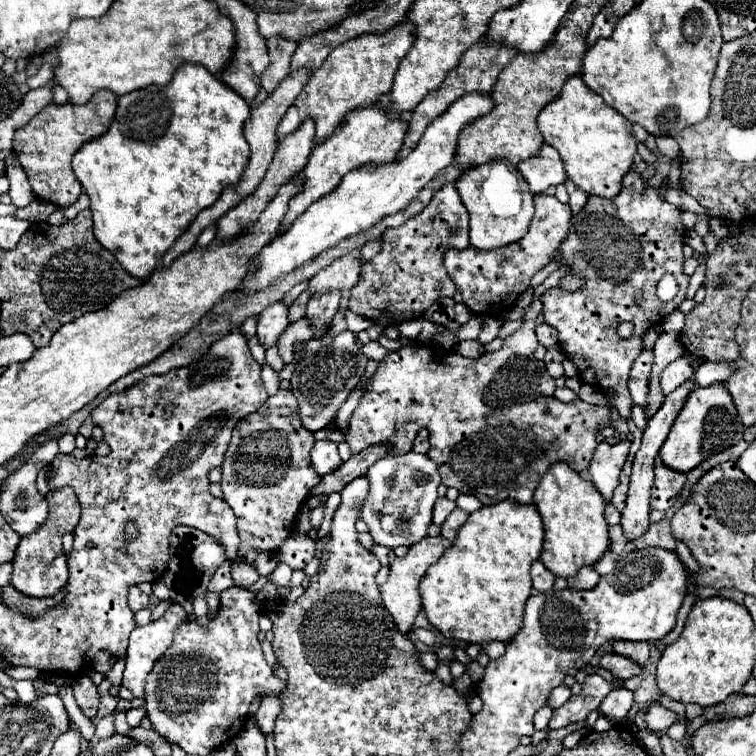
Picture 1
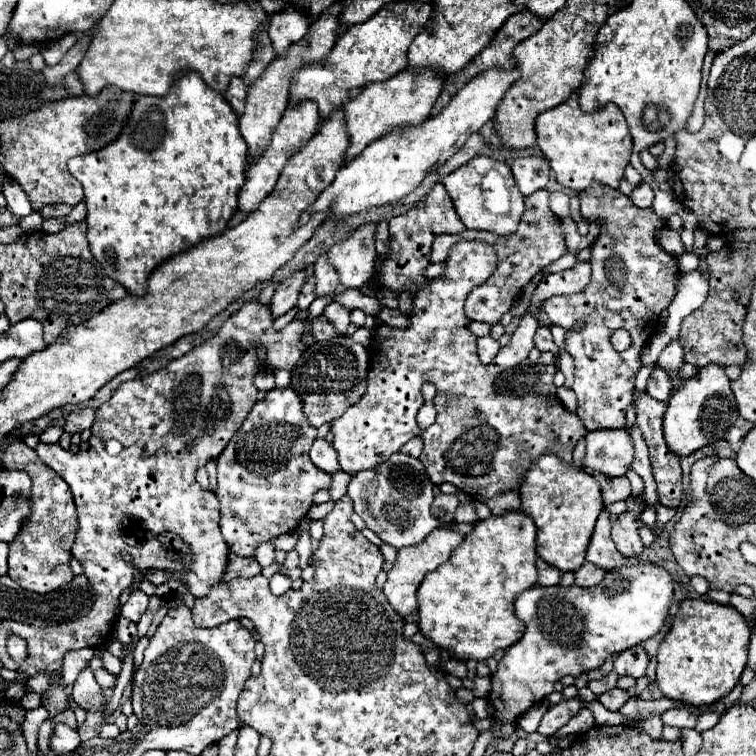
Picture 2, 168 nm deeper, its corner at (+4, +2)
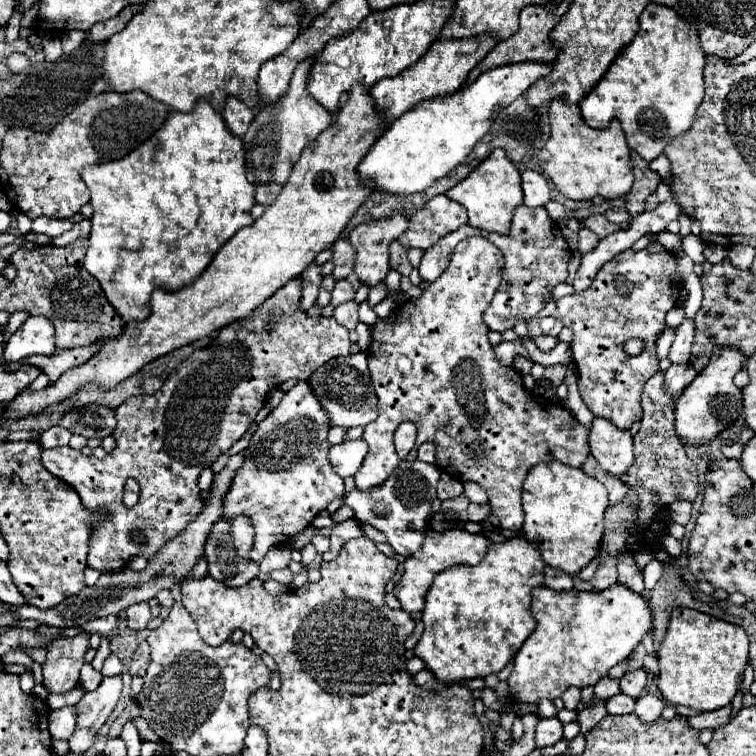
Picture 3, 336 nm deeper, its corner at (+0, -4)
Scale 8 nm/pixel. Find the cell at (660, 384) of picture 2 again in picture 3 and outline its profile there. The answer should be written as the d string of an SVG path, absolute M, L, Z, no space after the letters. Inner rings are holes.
M671 365L665 373L665 393L671 397L679 397L683 387L689 385L697 373L691 369L691 365Z

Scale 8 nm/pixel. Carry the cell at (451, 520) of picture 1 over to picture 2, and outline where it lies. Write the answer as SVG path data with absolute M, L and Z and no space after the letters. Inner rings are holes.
M463 503L457 507L455 511L455 521L457 523L475 523L477 521L477 513L475 513L475 503Z

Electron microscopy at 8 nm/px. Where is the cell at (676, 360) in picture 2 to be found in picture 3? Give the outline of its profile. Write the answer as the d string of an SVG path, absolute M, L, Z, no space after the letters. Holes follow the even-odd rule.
M685 319L679 327L677 327L677 337L671 345L669 351L669 361L671 363L689 363L689 355L691 355L691 343L693 343L693 321Z

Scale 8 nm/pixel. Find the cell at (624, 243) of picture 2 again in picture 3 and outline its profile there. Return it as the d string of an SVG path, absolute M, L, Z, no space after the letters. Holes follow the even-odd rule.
M649 243L641 251L627 249L615 255L615 259L611 259L599 269L589 289L581 293L573 293L557 301L557 317L563 321L565 327L573 331L571 349L573 349L573 363L579 375L581 399L593 411L595 417L603 417L611 421L617 429L629 429L635 421L641 419L641 403L639 403L641 387L651 375L659 371L659 361L655 355L655 341L659 333L665 329L667 311L677 305L683 291L683 283L675 267L677 267L675 255L669 253L659 243ZM633 337L641 337L645 343L643 351L635 357L623 351L623 343Z

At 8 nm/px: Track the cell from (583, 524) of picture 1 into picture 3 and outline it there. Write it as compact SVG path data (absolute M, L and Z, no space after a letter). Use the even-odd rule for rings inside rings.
M561 461L535 465L523 483L523 537L539 545L547 565L577 575L597 553L603 537L603 513L607 509L605 485Z

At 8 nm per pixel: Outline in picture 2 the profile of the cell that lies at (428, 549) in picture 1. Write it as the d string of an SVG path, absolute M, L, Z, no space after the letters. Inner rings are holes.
M435 529L433 533L429 533L429 537L425 537L425 541L411 545L411 547L403 547L397 553L397 559L393 563L393 569L387 573L387 583L383 587L383 593L387 595L389 603L397 609L397 613L401 617L411 615L413 611L417 611L417 589L423 581L423 577L429 571L435 571L441 563L449 561L453 549L465 539L463 533L459 531L451 531L451 529Z

